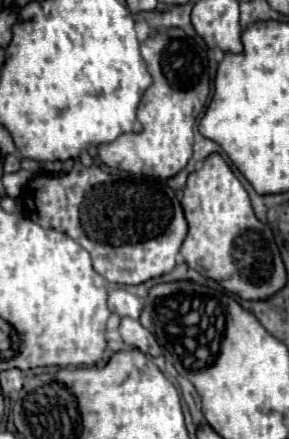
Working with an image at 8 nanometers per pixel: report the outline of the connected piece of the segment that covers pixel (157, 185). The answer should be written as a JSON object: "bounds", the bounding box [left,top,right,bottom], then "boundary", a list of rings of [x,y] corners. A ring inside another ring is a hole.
{"bounds":[23,161,187,285],"boundary":[[[79,161],[65,175],[57,177],[41,173],[33,177],[23,191],[23,203],[27,215],[35,223],[39,223],[45,229],[63,231],[65,235],[69,235],[91,255],[95,271],[103,275],[109,283],[117,285],[139,285],[143,281],[169,273],[175,267],[177,253],[187,235],[187,221],[183,217],[179,199],[165,181],[135,177],[131,173],[129,179],[123,179],[121,175],[109,175],[101,171],[97,165],[83,167]]]}

